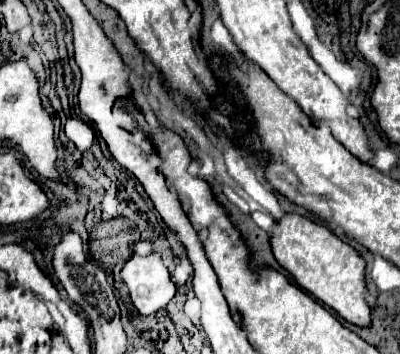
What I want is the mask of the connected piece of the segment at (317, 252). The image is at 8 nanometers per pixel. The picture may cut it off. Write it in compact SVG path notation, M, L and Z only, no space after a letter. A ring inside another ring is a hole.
M286 212L280 220L274 222L270 246L280 266L292 274L292 278L302 290L310 292L316 300L336 310L346 322L358 326L370 324L370 306L364 298L366 262L350 244L342 242L324 224L312 222L300 214Z

